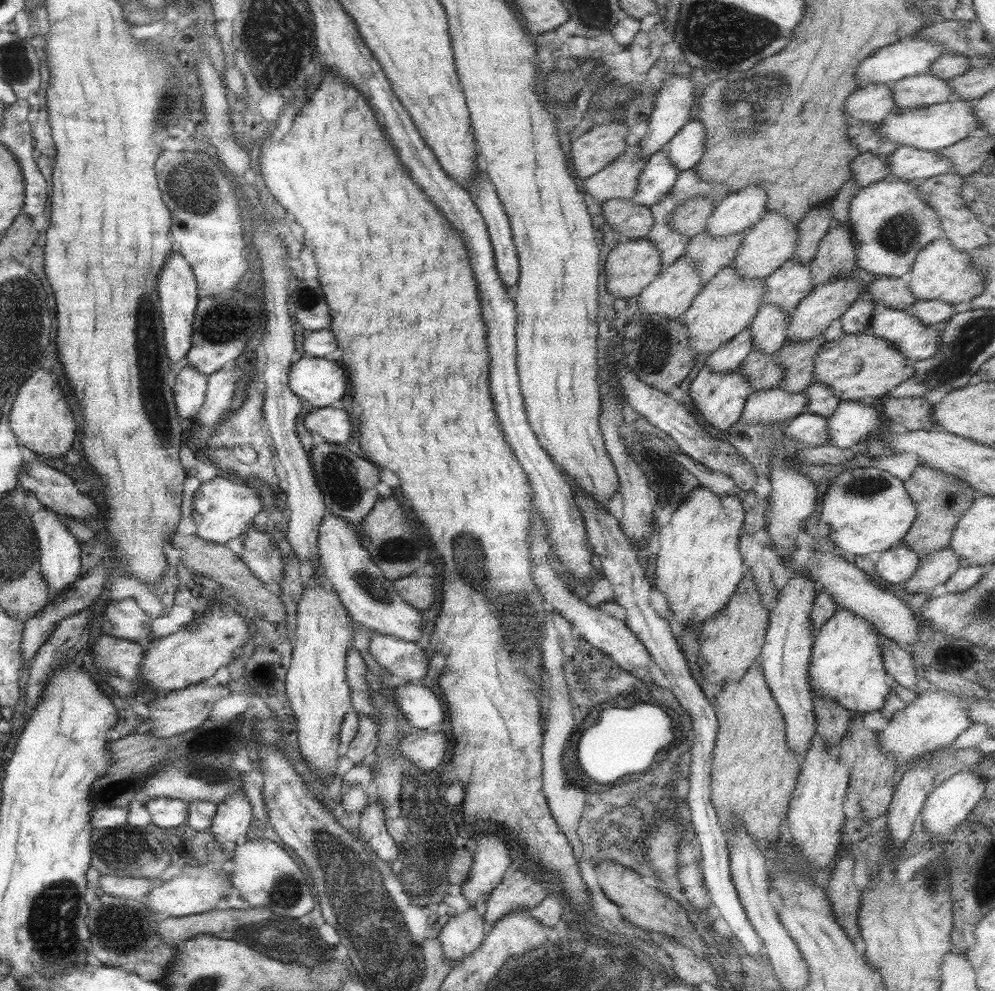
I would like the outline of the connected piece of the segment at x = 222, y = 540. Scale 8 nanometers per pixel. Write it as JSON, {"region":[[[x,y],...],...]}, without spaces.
{"region":[[[215,476],[203,482],[193,498],[191,498],[191,512],[195,522],[195,536],[207,543],[225,544],[239,535],[243,535],[251,525],[253,516],[261,510],[261,501],[257,497],[257,491],[249,487],[249,483],[238,482],[223,476]]]}

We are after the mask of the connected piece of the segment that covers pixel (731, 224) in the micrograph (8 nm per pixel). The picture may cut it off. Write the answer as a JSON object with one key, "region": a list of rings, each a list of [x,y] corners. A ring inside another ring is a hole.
{"region":[[[759,185],[728,193],[715,204],[705,231],[715,237],[725,237],[749,229],[766,212],[764,201],[765,193]]]}

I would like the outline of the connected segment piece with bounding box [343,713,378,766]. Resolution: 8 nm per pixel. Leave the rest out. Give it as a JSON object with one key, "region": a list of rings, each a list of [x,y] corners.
{"region":[[[361,713],[358,715],[358,727],[355,736],[348,744],[348,750],[343,754],[356,766],[370,759],[376,748],[377,727],[371,717]]]}

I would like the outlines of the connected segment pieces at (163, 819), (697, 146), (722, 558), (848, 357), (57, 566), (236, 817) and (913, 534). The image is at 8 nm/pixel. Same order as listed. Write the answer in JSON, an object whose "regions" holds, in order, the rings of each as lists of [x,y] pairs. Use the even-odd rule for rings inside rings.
{"regions":[[[[152,798],[144,803],[149,822],[159,828],[176,828],[186,820],[187,803],[169,798]]],[[[694,111],[665,147],[667,159],[673,163],[677,172],[696,166],[703,154],[703,125],[697,121]]],[[[695,487],[685,501],[677,507],[665,526],[657,527],[659,552],[650,561],[654,568],[652,576],[654,587],[665,597],[667,607],[671,609],[673,621],[683,627],[698,628],[703,621],[717,615],[733,594],[735,585],[743,577],[745,566],[738,549],[739,526],[743,522],[744,511],[741,508],[741,495],[719,497],[711,489]]],[[[868,332],[841,335],[838,340],[827,342],[815,354],[811,382],[825,383],[833,395],[842,401],[868,401],[890,394],[903,380],[913,374],[913,367],[903,353],[885,340]]],[[[43,505],[29,516],[29,520],[38,544],[37,565],[39,573],[41,573],[45,583],[47,583],[47,592],[48,589],[53,590],[55,592],[54,595],[57,595],[57,593],[69,589],[69,585],[73,585],[73,582],[80,577],[79,552],[81,550],[79,549],[79,542],[69,533],[65,525],[65,517],[53,513]]],[[[243,792],[234,793],[216,805],[207,832],[221,848],[225,843],[236,843],[239,836],[245,837],[253,821],[251,806]]],[[[917,465],[907,480],[903,481],[905,490],[915,505],[915,520],[900,542],[905,543],[918,557],[945,549],[951,538],[951,530],[959,517],[969,508],[977,495],[961,479],[939,469]]]]}

